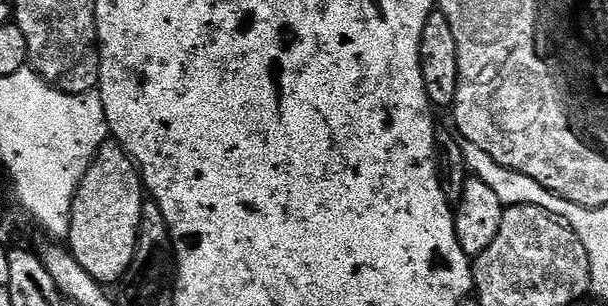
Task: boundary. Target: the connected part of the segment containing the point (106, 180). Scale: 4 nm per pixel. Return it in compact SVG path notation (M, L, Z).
M109 139L97 151L89 171L81 179L71 208L71 230L67 232L71 254L104 287L122 282L139 245L139 224L145 200L143 178L118 141Z

